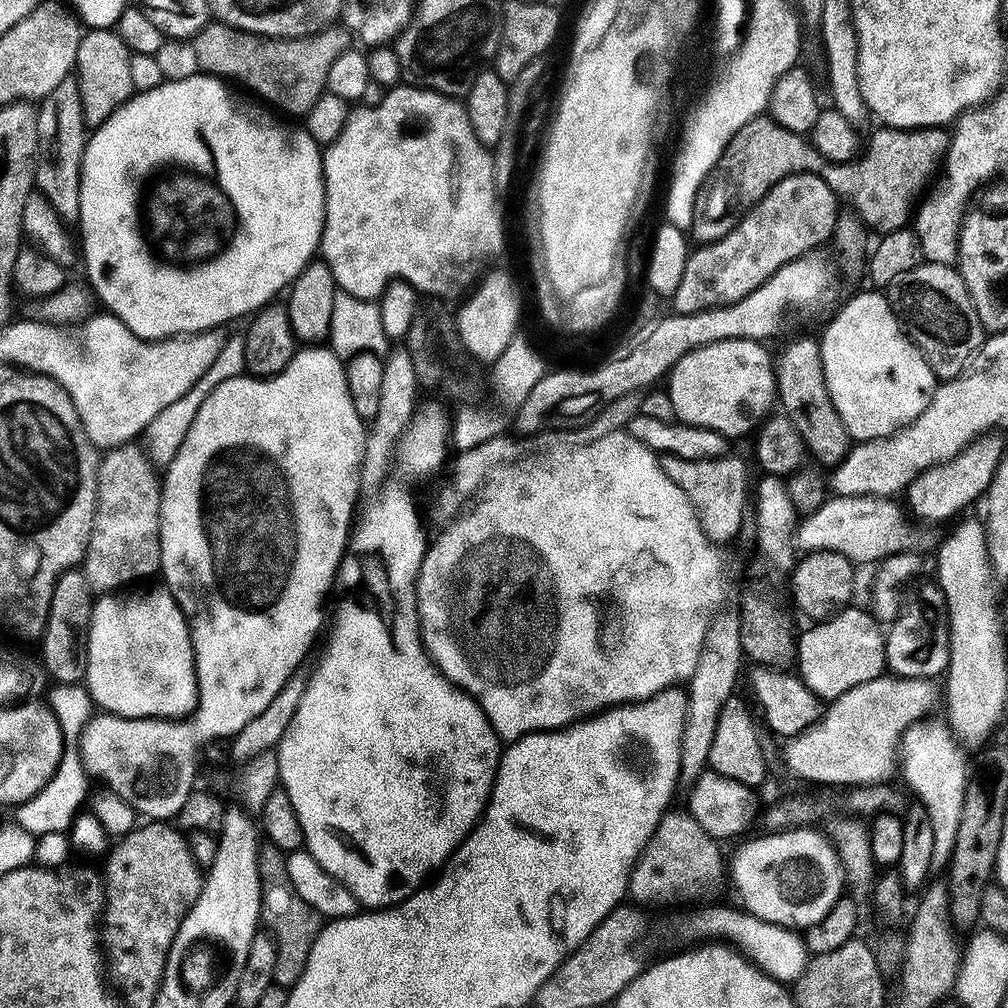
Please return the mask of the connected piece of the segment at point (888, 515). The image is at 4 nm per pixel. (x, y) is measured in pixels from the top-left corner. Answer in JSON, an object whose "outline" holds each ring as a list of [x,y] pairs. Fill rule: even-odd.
{"outline":[[[833,495],[825,499],[822,507],[814,514],[799,521],[795,547],[805,553],[834,550],[857,566],[875,565],[896,552],[907,552],[913,547],[912,528],[908,525],[909,517],[905,509],[900,509],[896,502],[895,499],[879,496]]]}

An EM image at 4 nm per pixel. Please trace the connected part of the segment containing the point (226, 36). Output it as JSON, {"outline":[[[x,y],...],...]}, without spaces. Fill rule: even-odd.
{"outline":[[[210,22],[198,35],[191,37],[201,73],[219,76],[221,80],[231,82],[233,85],[241,84],[253,92],[251,93],[253,97],[261,96],[256,98],[265,105],[273,109],[281,108],[296,118],[303,118],[310,110],[310,106],[314,106],[314,102],[318,102],[318,98],[324,95],[328,87],[330,66],[334,66],[334,62],[343,52],[349,51],[348,40],[350,41],[350,33],[343,26],[321,28],[320,31],[312,32],[308,36],[259,36],[223,22]]]}

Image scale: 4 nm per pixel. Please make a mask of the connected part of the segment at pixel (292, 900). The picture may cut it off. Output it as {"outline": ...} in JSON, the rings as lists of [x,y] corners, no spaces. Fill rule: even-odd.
{"outline":[[[265,869],[261,875],[260,918],[263,927],[270,933],[275,946],[274,981],[283,988],[291,989],[306,970],[310,950],[318,938],[322,927],[322,917],[318,910],[306,902],[287,883],[283,871]]]}

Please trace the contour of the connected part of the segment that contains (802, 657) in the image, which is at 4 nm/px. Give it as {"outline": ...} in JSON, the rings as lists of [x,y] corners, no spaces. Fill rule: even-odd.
{"outline":[[[849,606],[835,616],[813,623],[798,636],[798,675],[821,701],[837,700],[846,690],[885,675],[885,633],[871,611]]]}

